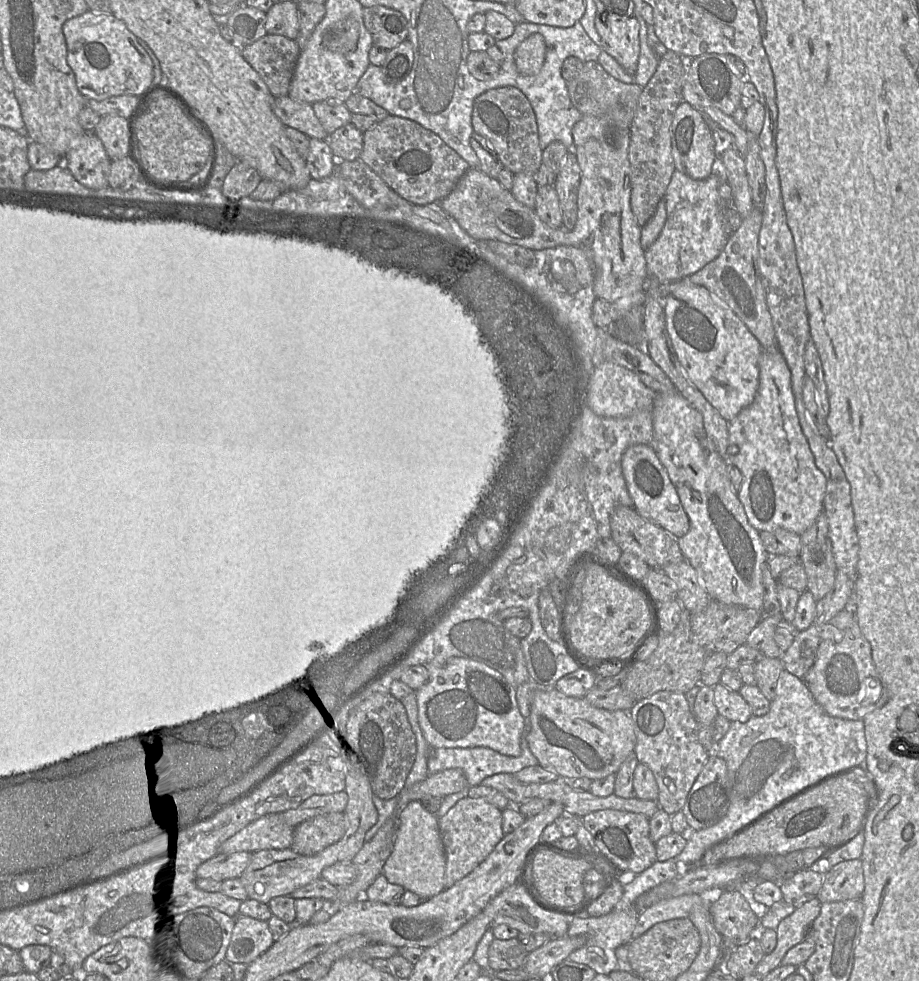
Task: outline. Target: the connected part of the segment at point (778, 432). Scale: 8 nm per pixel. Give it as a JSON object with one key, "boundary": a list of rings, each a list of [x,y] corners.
{"boundary":[[[778,347],[764,348],[758,365],[759,385],[753,402],[728,421],[726,462],[737,467],[742,474],[737,496],[753,528],[758,532],[785,529],[801,535],[823,511],[826,478],[816,467],[814,456],[800,426],[792,391],[791,372],[783,354]]]}

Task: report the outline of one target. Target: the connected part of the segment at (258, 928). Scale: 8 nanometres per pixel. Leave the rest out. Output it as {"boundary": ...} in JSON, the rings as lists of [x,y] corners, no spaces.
{"boundary":[[[238,915],[226,951],[228,963],[250,964],[274,943],[267,921]]]}

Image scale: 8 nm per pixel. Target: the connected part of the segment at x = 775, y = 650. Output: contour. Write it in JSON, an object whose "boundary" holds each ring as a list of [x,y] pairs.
{"boundary":[[[782,614],[763,616],[748,635],[745,644],[758,650],[763,657],[781,658],[782,652],[775,642],[774,635],[782,619]]]}

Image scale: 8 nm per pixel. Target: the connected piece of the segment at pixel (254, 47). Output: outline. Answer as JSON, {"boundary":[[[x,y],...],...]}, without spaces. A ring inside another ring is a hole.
{"boundary":[[[266,34],[254,43],[240,49],[243,58],[258,73],[275,98],[288,95],[301,51],[296,40],[281,35]]]}

